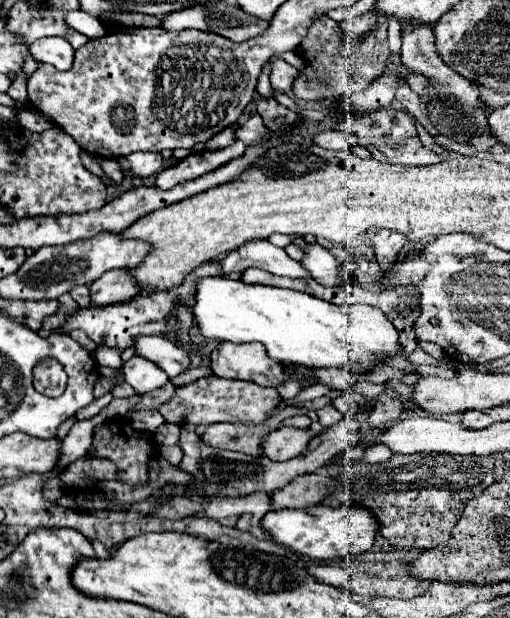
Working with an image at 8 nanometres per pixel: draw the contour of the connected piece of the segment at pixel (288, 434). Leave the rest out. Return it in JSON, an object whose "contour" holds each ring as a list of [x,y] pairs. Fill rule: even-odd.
{"contour":[[[279,428],[265,436],[263,454],[275,462],[285,462],[295,456],[305,454],[309,442],[319,436],[319,432],[311,428]]]}

